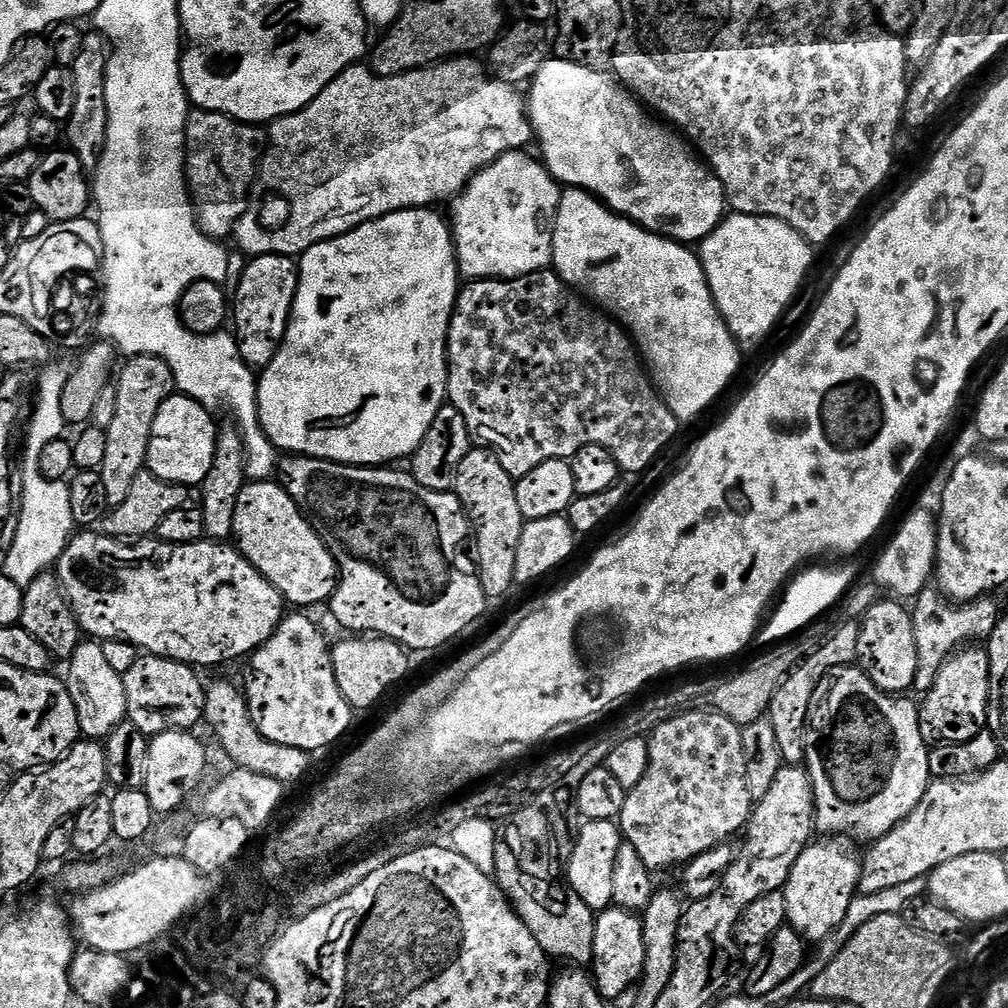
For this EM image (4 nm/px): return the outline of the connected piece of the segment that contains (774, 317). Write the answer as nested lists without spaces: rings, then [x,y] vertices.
[[[725,215],[715,230],[699,241],[698,255],[708,285],[737,341],[752,344],[771,334],[788,303],[803,286],[812,264],[812,252],[813,245],[797,228],[769,216]]]

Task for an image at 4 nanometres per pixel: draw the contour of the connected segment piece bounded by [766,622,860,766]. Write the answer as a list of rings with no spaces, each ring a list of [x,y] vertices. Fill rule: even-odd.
[[[859,623],[842,625],[813,656],[808,656],[805,660],[801,659],[778,686],[778,690],[768,707],[766,719],[770,722],[770,726],[774,726],[774,735],[778,737],[778,750],[782,750],[785,765],[800,766],[805,763],[808,717],[814,694],[825,683],[824,675],[828,671],[831,673],[841,666],[852,666],[857,663],[859,637]]]

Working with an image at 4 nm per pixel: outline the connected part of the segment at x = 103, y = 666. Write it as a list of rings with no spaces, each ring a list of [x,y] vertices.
[[[81,642],[78,650],[74,650],[72,659],[67,661],[66,668],[66,683],[70,698],[74,698],[74,706],[78,710],[81,733],[89,740],[103,741],[128,718],[123,676],[118,674],[118,670],[110,667],[106,654],[102,654],[100,642]]]

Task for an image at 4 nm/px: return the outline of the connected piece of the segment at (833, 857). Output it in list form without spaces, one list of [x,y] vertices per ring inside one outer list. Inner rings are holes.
[[[813,842],[802,850],[782,889],[787,923],[808,942],[819,942],[842,925],[842,920],[846,918],[846,912],[852,900],[857,897],[860,887],[862,864],[858,856],[844,844],[824,843],[828,844]]]

